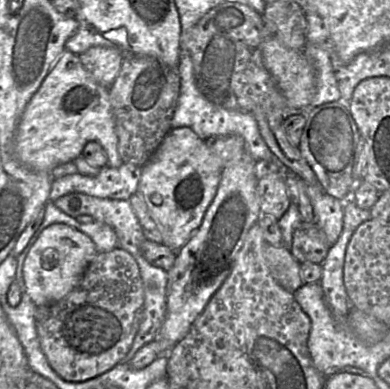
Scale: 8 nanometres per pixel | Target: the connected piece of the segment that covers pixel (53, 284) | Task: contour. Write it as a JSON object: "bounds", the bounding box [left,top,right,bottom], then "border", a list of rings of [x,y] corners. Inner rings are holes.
{"bounds":[23,224,97,306],"border":[[[52,224],[43,230],[23,266],[26,291],[35,306],[49,306],[64,298],[81,282],[88,265],[97,253],[91,239],[70,226]]]}

